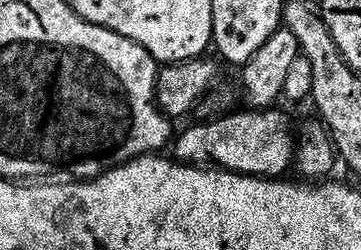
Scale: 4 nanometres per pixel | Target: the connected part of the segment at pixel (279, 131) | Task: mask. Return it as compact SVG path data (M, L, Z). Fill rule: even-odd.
M252 111L249 115L236 115L237 113L228 113L223 117L212 117L207 121L200 121L204 123L196 123L193 127L188 127L184 132L179 132L178 138L175 140L174 148L176 147L176 155L175 158L179 160L179 162L185 165L215 165L217 168L223 169L225 171L231 171L233 173L243 173L246 175L250 175L253 177L280 177L284 170L289 166L290 168L293 166L294 160L297 155L297 146L298 139L297 136L292 136L292 131L288 128L288 119L284 115L279 115L276 111L264 111L259 115L258 112Z

